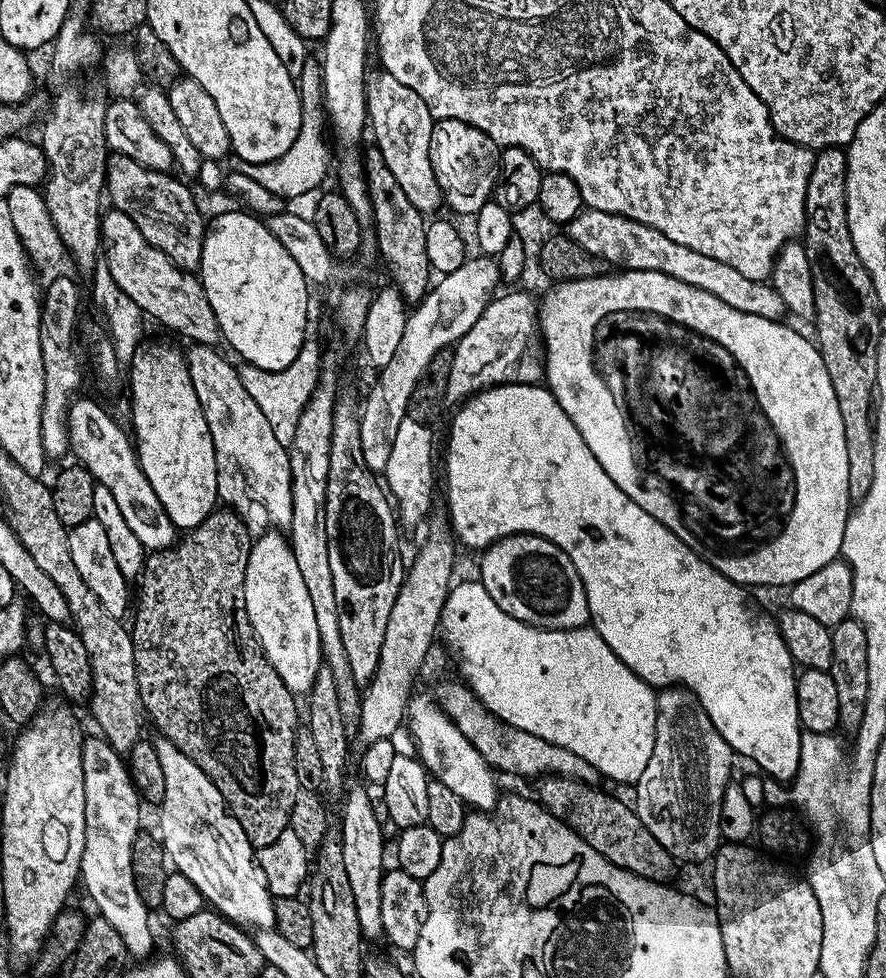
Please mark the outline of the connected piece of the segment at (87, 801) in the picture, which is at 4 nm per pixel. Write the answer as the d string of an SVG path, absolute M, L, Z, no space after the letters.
M89 735L84 741L82 752L82 774L84 775L84 814L86 832L80 880L96 903L95 911L126 942L129 957L148 958L152 952L152 924L148 921L150 910L138 898L138 886L134 886L134 874L130 866L130 850L136 833L141 831L140 807L142 801L132 778L128 774L125 757L114 751L108 741L99 735Z

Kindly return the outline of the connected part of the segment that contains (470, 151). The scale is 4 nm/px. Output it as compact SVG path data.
M452 124L448 140L440 144L440 127L432 125L432 174L437 189L444 191L444 200L460 216L475 217L482 206L493 199L498 168L492 164L492 154L498 150L490 137L469 124Z

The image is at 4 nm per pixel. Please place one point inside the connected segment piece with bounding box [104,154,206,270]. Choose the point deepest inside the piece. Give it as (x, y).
(166, 214)

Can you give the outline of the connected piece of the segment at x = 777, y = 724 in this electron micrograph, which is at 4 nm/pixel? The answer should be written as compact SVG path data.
M499 384L496 388L486 388L483 392L468 397L459 405L460 413L452 420L452 429L448 432L448 453L444 456L444 484L448 487L448 508L446 515L452 526L453 537L461 545L468 548L483 550L492 545L496 540L517 534L541 536L559 546L574 562L574 570L578 570L578 578L582 578L582 586L586 590L586 602L588 603L588 619L596 633L653 689L663 690L669 686L683 686L694 693L702 710L714 722L718 734L732 747L737 757L745 756L753 760L761 773L767 774L773 780L788 782L793 779L798 768L799 740L802 733L800 727L800 715L798 714L798 702L796 701L796 678L797 673L792 672L794 661L790 650L786 650L786 642L782 642L782 634L776 629L775 619L764 612L759 612L752 605L752 600L747 596L745 589L736 584L730 578L726 578L712 564L707 564L682 538L675 536L658 518L646 514L638 502L634 502L626 493L616 485L614 478L602 470L598 458L586 446L586 438L578 434L578 426L558 406L558 402L552 397L551 391L540 384Z

